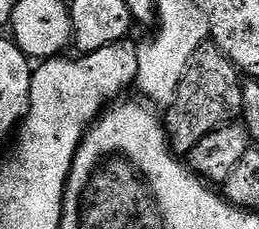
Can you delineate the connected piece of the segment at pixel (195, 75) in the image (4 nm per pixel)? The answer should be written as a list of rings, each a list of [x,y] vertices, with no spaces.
[[[203,42],[201,48],[189,56],[189,64],[185,68],[185,76],[181,76],[177,96],[165,110],[165,129],[171,149],[179,156],[190,155],[197,140],[205,140],[209,132],[216,130],[232,116],[242,113],[243,87],[239,67],[232,64],[229,56],[221,52],[221,48],[214,42]]]

